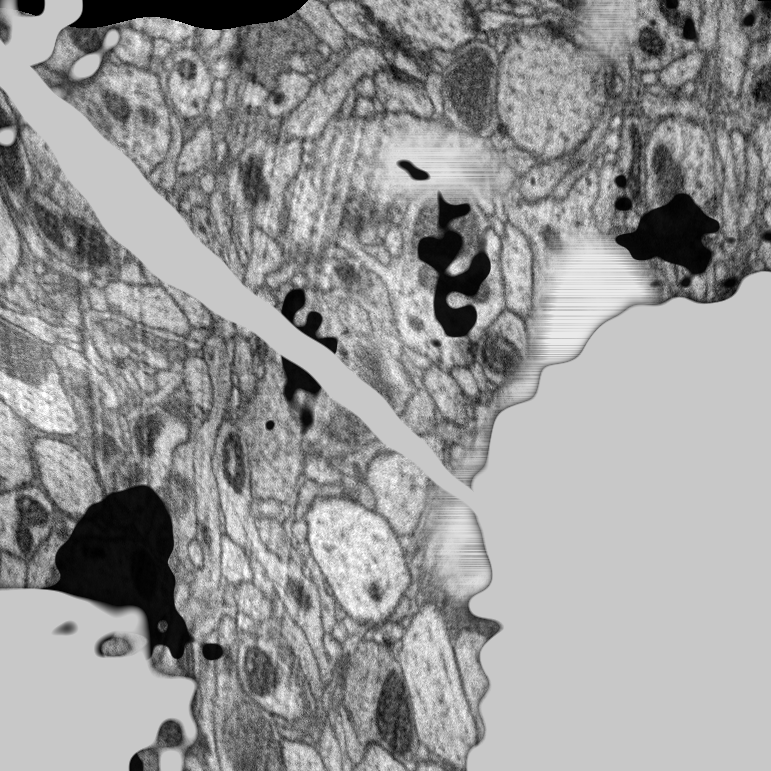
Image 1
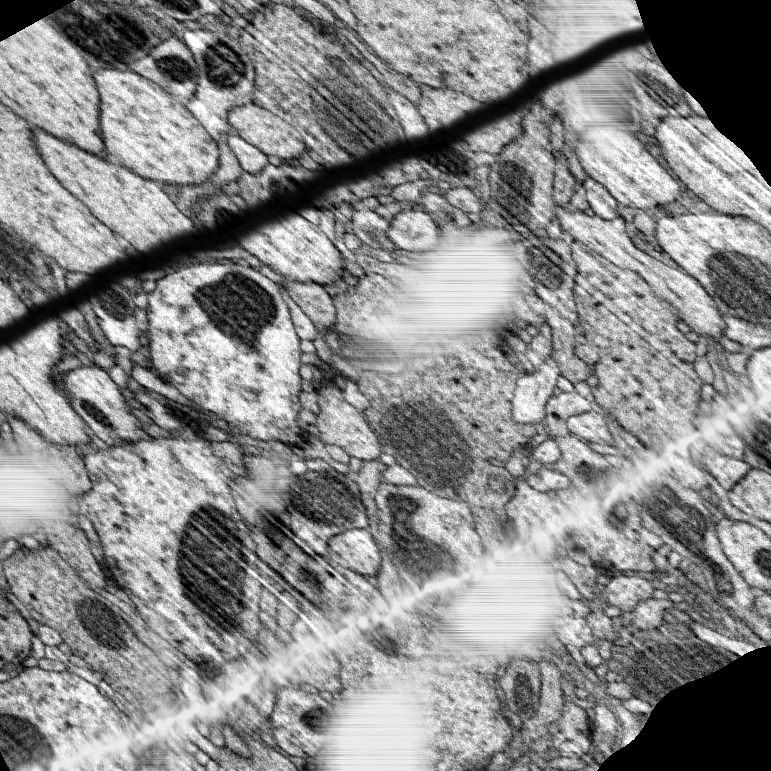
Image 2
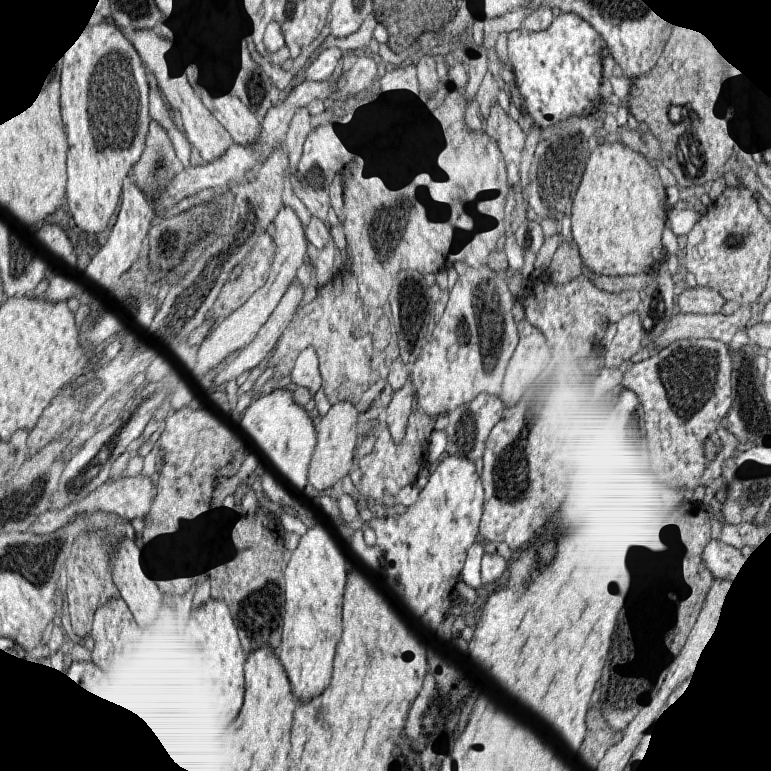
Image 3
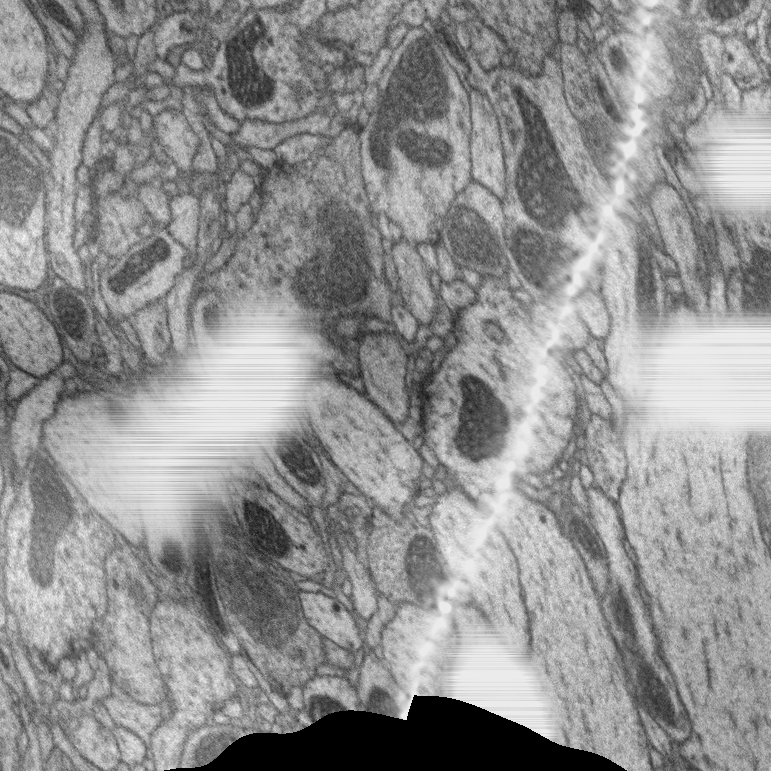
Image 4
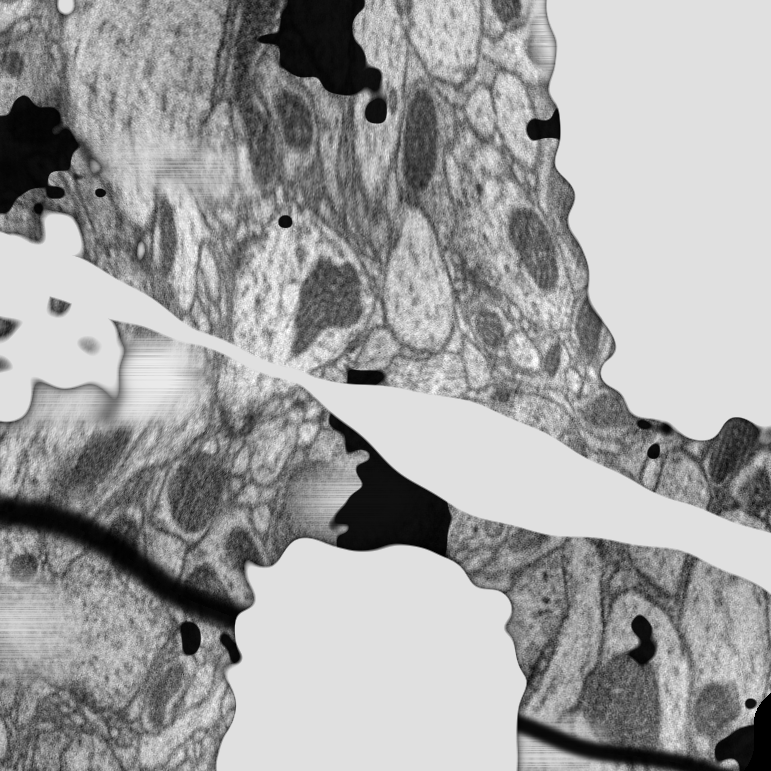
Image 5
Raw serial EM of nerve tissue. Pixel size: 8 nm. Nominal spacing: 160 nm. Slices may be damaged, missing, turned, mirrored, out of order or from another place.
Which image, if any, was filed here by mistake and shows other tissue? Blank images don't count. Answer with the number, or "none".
none

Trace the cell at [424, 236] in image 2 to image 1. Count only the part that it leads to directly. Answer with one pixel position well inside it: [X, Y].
[236, 565]

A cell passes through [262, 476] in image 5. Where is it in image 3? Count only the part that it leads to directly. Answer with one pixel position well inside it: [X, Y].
[400, 407]

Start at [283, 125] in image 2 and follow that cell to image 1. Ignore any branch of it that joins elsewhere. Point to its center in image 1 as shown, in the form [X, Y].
[306, 769]

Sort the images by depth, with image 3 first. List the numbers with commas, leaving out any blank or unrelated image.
3, 1, 4, 5, 2

